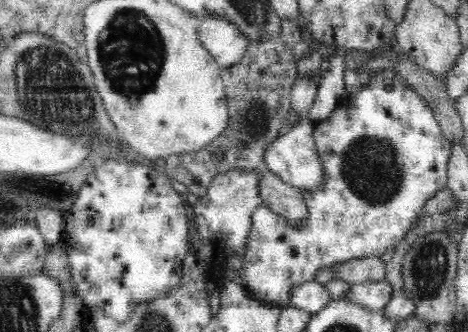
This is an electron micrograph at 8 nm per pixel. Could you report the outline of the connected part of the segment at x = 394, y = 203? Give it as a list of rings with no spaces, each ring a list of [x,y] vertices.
[[[392,67],[378,70],[368,81],[366,88],[346,94],[328,118],[316,122],[313,137],[326,180],[320,188],[304,192],[308,205],[304,222],[292,227],[264,204],[251,216],[246,252],[241,258],[244,278],[239,282],[252,299],[283,308],[292,290],[313,281],[321,269],[392,250],[412,228],[426,202],[446,186],[451,147],[425,98],[406,86]]]

